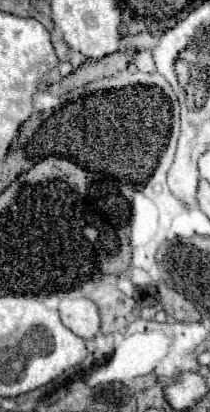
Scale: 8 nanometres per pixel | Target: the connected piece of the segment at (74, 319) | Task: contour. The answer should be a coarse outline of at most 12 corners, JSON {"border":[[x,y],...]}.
{"border":[[86,297],[62,303],[62,323],[78,337],[100,331],[96,305]]}

